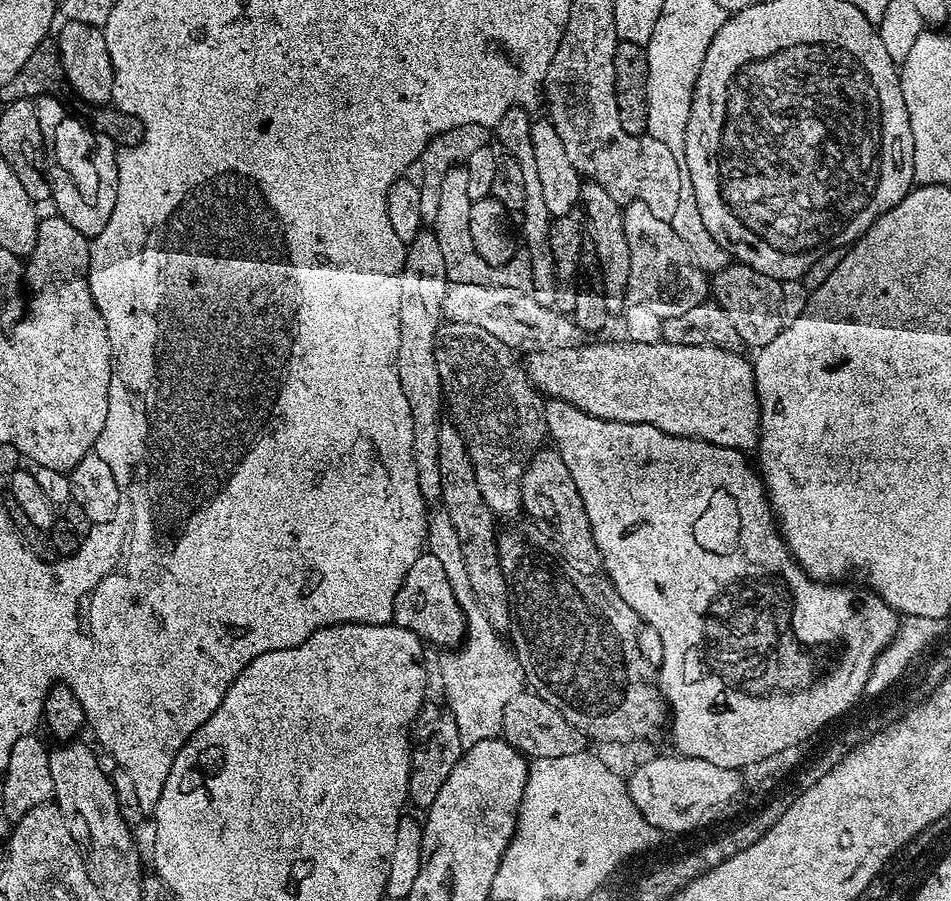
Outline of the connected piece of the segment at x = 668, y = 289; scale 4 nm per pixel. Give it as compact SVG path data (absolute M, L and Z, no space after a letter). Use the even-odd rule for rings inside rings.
M632 200L623 205L626 241L630 246L630 276L627 299L660 315L663 320L693 309L710 296L710 280L692 261L682 238L674 234L671 223L657 218L646 202Z

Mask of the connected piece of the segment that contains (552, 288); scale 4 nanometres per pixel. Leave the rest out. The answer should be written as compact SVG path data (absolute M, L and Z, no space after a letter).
M521 112L520 118L503 118L499 120L494 129L499 142L505 147L505 153L512 156L522 169L523 180L523 210L520 213L522 219L522 234L520 238L524 251L530 258L531 282L529 291L540 306L555 307L557 300L557 278L554 270L554 258L550 249L550 226L552 217L543 201L542 185L539 184L538 170L535 169L533 142L530 141L532 133L532 118L529 113Z

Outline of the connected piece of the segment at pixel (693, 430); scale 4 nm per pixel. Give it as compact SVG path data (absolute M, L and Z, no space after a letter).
M627 338L619 339L604 340L601 344L587 344L587 342L584 342L579 346L571 348L537 350L527 357L526 371L528 378L532 381L533 388L545 397L561 400L562 402L570 402L570 406L582 410L591 416L596 416L599 420L606 420L609 416L622 420L647 420L652 421L653 424L658 424L659 430L671 436L685 436L691 440L705 440L714 446L722 446L723 448L749 450L748 448L755 449L757 447L760 435L760 421L756 418L744 420L744 415L748 412L747 400L750 400L750 360L747 355L731 353L730 350L722 350L718 346L680 346L670 345L665 342L656 345L646 345L645 343L630 341Z

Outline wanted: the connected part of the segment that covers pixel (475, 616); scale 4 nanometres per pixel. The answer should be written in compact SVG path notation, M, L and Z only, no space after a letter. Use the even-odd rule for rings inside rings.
M432 510L428 513L426 550L430 554L434 554L434 558L438 558L438 563L442 565L446 578L450 582L450 590L454 590L454 598L458 598L458 602L462 606L464 621L468 627L462 643L441 655L444 657L440 660L440 684L444 687L445 698L448 699L447 715L458 726L462 746L466 749L478 742L494 740L500 736L502 710L506 710L506 702L512 701L520 692L525 691L526 681L522 666L516 661L516 653L506 643L505 637L490 624L475 598L469 583L469 575L466 574L465 559L462 558L462 543L458 542L457 531L454 530L454 525L450 522L450 515L445 510L437 511Z

